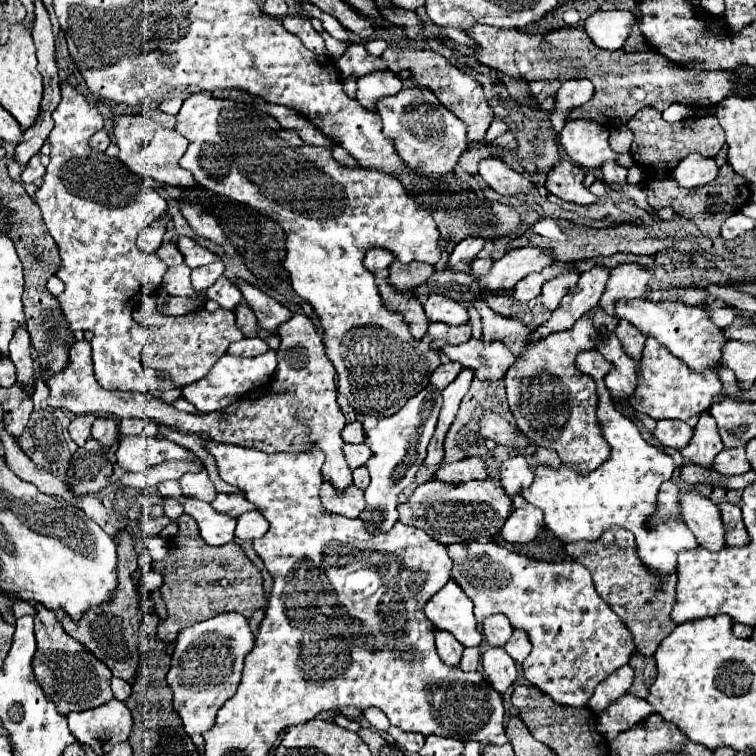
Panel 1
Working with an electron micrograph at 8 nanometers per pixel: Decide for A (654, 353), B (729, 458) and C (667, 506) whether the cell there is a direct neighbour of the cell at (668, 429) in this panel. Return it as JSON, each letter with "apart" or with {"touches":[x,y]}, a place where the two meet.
{"A":{"touches":[677,419]},"B":"apart","C":"apart"}

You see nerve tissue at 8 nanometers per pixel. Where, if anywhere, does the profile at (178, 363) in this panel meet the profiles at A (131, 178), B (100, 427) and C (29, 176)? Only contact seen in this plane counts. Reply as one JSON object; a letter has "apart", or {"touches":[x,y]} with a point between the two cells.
{"A":{"touches":[143,349]},"B":"apart","C":"apart"}

